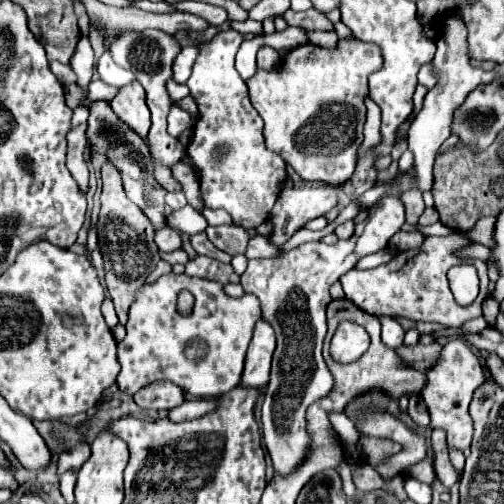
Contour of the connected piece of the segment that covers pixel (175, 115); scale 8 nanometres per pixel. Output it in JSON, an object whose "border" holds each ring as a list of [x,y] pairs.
{"border":[[[173,106],[171,108],[173,112],[169,112],[169,134],[173,136],[173,138],[179,138],[185,130],[189,130],[191,126],[193,126],[193,122],[191,122],[191,114],[187,114],[185,110],[181,110],[179,106]]]}

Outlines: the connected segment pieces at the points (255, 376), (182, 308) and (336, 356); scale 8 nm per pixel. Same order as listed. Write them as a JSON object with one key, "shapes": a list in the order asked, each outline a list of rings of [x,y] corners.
{"shapes":[[[[261,318],[255,324],[253,340],[251,340],[249,350],[247,350],[245,370],[243,370],[243,378],[241,378],[243,386],[253,386],[253,388],[267,386],[273,350],[275,350],[273,326],[265,318]]],[[[184,290],[180,292],[177,300],[177,310],[181,315],[189,315],[192,311],[194,304],[194,298],[193,295]]],[[[345,320],[335,330],[329,352],[335,362],[349,364],[361,358],[367,348],[369,348],[369,334],[365,332],[365,328],[361,328],[353,321]]]]}

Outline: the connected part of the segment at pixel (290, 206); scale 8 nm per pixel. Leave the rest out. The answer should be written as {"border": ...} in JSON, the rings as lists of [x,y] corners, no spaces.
{"border":[[[321,184],[319,188],[283,190],[271,212],[271,222],[275,224],[271,242],[275,246],[285,244],[303,224],[335,208],[339,190],[341,188],[329,188],[329,184]]]}

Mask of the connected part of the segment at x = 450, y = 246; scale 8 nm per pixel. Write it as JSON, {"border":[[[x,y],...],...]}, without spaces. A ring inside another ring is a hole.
{"border":[[[451,232],[449,236],[427,236],[417,252],[401,252],[389,264],[377,266],[373,270],[357,270],[353,268],[345,276],[341,276],[341,286],[345,290],[345,298],[355,302],[361,310],[371,314],[395,316],[395,318],[411,318],[411,320],[429,320],[437,322],[445,328],[461,328],[465,322],[481,316],[483,300],[487,298],[487,264],[477,258],[457,258],[455,252],[469,246],[471,240],[465,234]],[[471,262],[479,272],[479,296],[469,306],[459,306],[449,290],[447,270],[457,264]]]}

